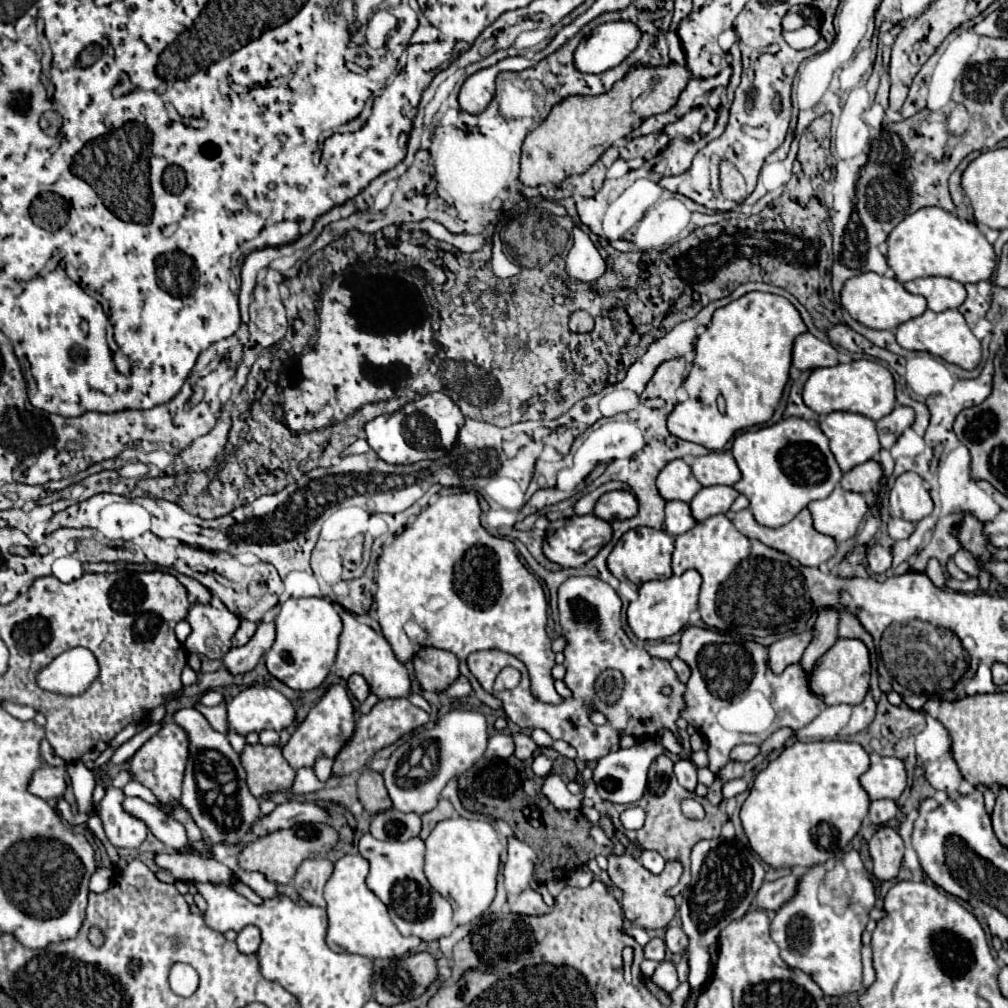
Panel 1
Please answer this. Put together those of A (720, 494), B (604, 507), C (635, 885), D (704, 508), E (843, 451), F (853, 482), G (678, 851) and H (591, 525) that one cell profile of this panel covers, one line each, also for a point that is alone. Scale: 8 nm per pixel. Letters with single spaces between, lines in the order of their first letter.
A D
B
C
E
F
G
H

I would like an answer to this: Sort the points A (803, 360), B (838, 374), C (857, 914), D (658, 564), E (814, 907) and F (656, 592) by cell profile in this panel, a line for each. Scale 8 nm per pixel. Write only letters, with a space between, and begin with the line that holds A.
A
B
C E
D
F

